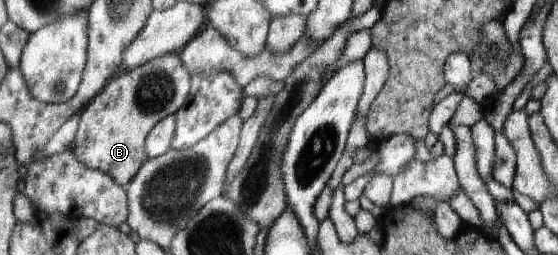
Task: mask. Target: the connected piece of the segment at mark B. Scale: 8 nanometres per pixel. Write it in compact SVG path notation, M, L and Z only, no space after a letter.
M179 52L118 73L84 107L76 137L70 144L71 151L85 167L107 172L119 185L126 187L147 161L144 143L148 133L156 123L184 106L190 87L191 75Z

